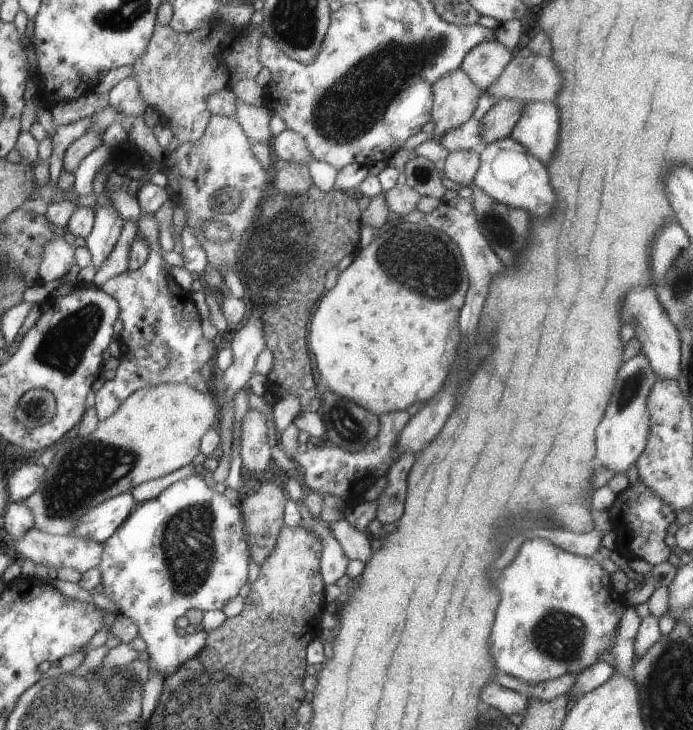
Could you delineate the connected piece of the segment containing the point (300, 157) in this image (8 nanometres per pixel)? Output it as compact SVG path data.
M285 129L269 142L269 152L279 160L291 161L307 166L311 160L303 138L292 130Z

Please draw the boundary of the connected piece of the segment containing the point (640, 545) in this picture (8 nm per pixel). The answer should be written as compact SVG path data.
M637 478L615 494L612 503L606 509L612 530L617 536L616 549L628 559L645 560L651 566L665 562L671 553L665 545L666 528L675 520L675 512L667 502L659 500L653 492Z

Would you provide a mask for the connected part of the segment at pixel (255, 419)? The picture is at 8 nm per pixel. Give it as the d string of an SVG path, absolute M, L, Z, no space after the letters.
M247 408L240 424L239 454L244 475L256 477L254 473L263 473L271 460L271 448L267 442L266 416Z

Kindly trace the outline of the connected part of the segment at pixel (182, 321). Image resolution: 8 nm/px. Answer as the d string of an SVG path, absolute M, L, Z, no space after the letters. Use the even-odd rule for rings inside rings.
M139 211L137 228L145 236L148 246L147 260L137 270L125 269L123 272L111 276L109 280L101 285L103 292L112 296L118 302L118 318L121 320L122 330L117 336L119 364L115 369L115 376L111 380L106 380L101 388L94 392L94 412L96 420L105 420L111 416L117 407L129 394L141 388L151 387L155 384L173 383L189 384L191 388L197 388L197 392L208 392L210 383L201 379L199 369L205 362L212 362L213 348L215 341L205 340L201 332L201 321L199 312L191 299L191 290L184 290L173 280L168 265L163 260L163 252L159 248L157 236L159 236L159 224L152 212Z

